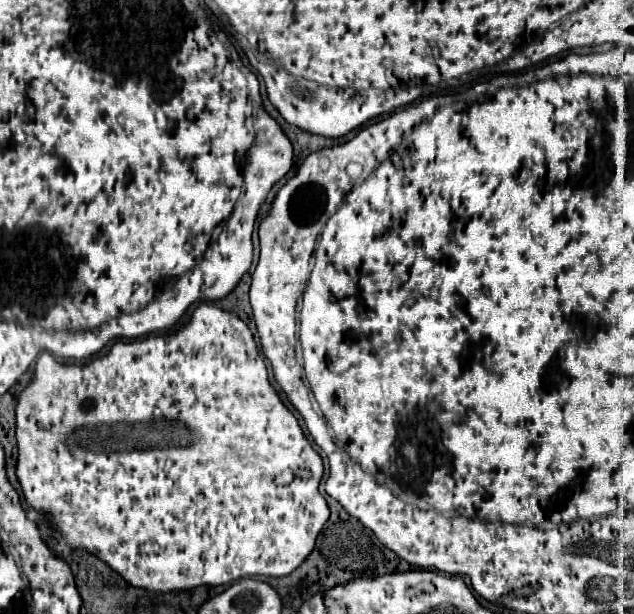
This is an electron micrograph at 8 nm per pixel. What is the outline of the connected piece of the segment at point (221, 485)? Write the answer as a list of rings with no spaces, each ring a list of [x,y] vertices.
[[[201,304],[193,312],[189,324],[175,334],[167,336],[167,332],[159,332],[133,342],[117,342],[103,358],[93,358],[89,364],[59,364],[51,354],[41,354],[35,366],[35,378],[17,404],[17,444],[17,478],[27,504],[47,512],[67,546],[83,548],[99,556],[131,586],[147,590],[169,592],[193,588],[193,584],[219,586],[243,576],[287,576],[309,556],[321,528],[329,520],[329,506],[319,494],[323,476],[321,456],[313,450],[297,418],[271,386],[267,368],[261,364],[261,354],[247,324],[213,304]]]

